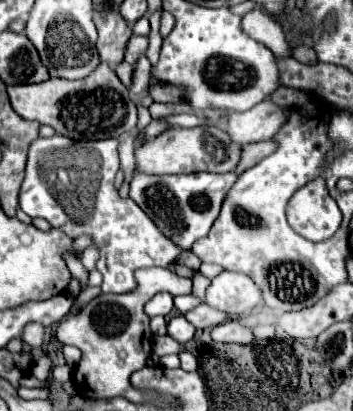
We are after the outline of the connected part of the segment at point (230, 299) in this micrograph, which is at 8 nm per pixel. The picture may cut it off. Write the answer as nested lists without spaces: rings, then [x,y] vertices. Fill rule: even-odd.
[[[222,271],[206,289],[206,303],[226,315],[248,313],[260,303],[260,299],[262,295],[260,289],[256,289],[256,283],[248,275],[234,271]]]

